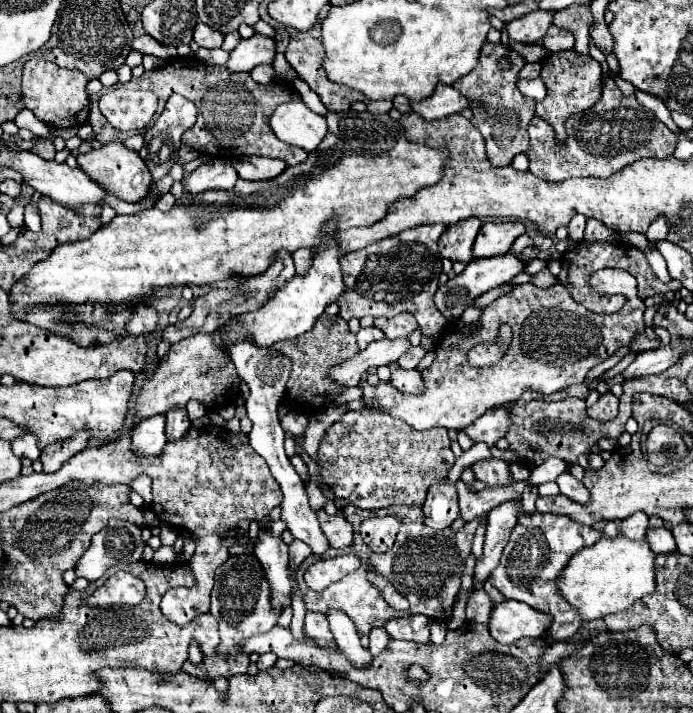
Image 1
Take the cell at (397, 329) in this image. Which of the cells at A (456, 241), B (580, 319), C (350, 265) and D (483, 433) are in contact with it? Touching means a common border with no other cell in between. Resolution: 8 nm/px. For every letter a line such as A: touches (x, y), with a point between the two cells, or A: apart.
A: apart
B: apart
C: touches (399, 313)
D: apart

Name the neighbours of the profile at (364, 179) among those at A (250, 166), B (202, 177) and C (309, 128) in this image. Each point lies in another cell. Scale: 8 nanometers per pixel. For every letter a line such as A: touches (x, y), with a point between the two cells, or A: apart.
A: touches (263, 179)
B: touches (211, 189)
C: touches (324, 136)

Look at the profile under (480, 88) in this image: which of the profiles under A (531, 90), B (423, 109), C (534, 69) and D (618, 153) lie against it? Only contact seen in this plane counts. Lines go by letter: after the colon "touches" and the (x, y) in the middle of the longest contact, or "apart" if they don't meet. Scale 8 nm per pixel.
A: touches (522, 93)
B: touches (463, 95)
C: touches (520, 70)
D: touches (528, 134)

